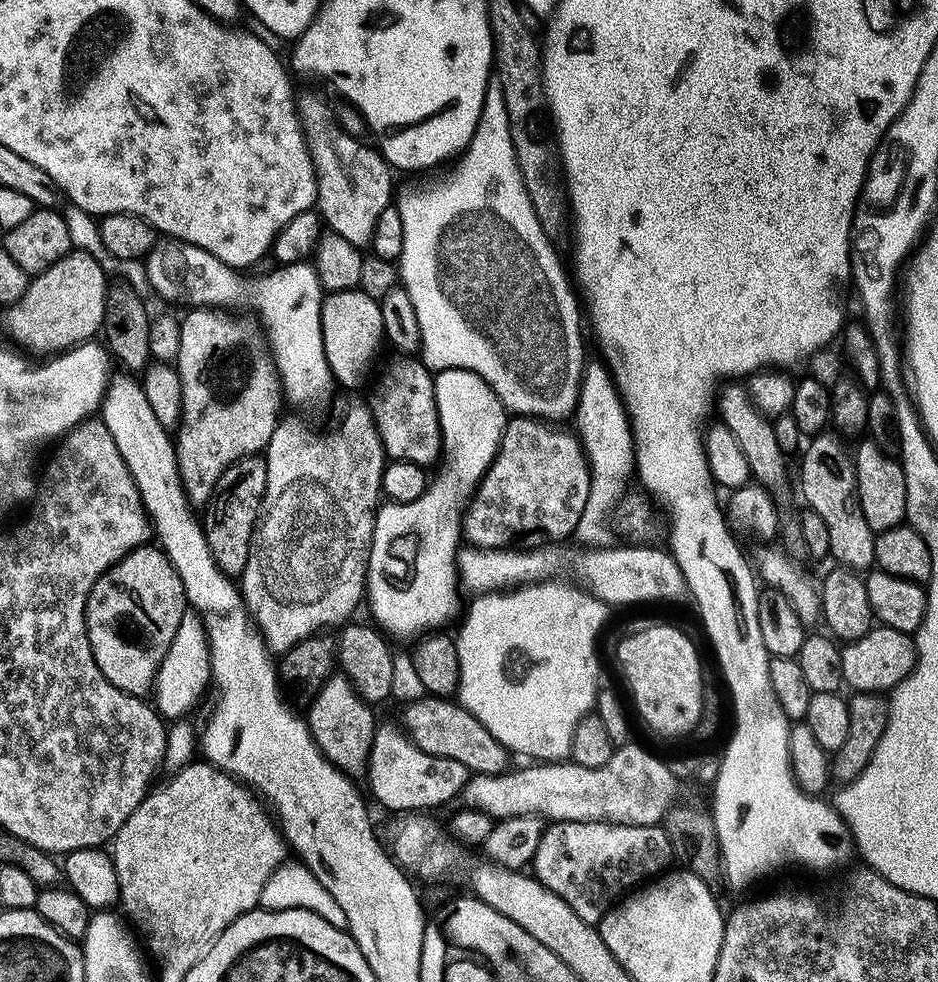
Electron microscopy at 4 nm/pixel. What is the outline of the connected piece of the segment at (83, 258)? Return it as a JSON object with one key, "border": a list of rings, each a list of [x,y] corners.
{"border":[[[71,251],[54,266],[29,279],[24,293],[3,309],[4,332],[17,349],[36,358],[47,358],[79,344],[87,344],[104,326],[109,277],[88,253]]]}

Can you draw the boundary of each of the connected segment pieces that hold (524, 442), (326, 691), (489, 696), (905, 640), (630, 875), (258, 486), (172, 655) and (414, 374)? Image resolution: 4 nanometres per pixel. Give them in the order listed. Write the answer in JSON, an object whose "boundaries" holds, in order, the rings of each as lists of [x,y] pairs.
{"boundaries":[[[[513,415],[509,419],[504,433],[500,439],[500,449],[497,450],[492,464],[485,472],[480,485],[477,486],[472,494],[471,500],[467,501],[466,507],[462,513],[462,536],[465,541],[473,548],[510,548],[513,546],[556,546],[569,536],[575,537],[576,527],[582,518],[582,510],[586,510],[586,498],[590,498],[590,470],[588,469],[588,460],[584,456],[584,448],[580,445],[580,438],[575,431],[568,432],[556,422],[549,422],[534,416]]],[[[342,674],[328,677],[311,700],[306,719],[320,753],[345,776],[363,777],[368,770],[368,755],[378,727],[373,705],[365,702]]],[[[553,578],[551,580],[541,580],[534,584],[521,584],[511,590],[485,592],[477,595],[473,599],[476,601],[469,608],[467,605],[462,616],[464,625],[461,626],[460,633],[455,633],[454,636],[456,649],[458,650],[458,666],[460,667],[459,703],[470,710],[486,726],[490,734],[502,742],[510,752],[518,752],[540,762],[560,762],[571,755],[574,730],[582,717],[586,716],[595,707],[598,689],[602,684],[602,681],[600,681],[600,664],[596,661],[596,639],[599,638],[600,627],[603,626],[604,619],[610,612],[609,605],[575,583],[572,583],[573,585],[559,584],[560,582],[559,579]]],[[[874,626],[857,640],[849,640],[840,648],[843,683],[853,693],[891,693],[916,668],[916,642],[909,633]]],[[[562,820],[545,827],[530,868],[540,884],[558,894],[582,922],[599,925],[614,902],[629,890],[661,875],[673,860],[674,853],[663,827],[634,828],[607,820]]],[[[247,456],[236,460],[223,472],[222,478],[216,483],[212,499],[205,507],[204,511],[207,514],[202,518],[202,527],[207,538],[207,545],[210,546],[211,556],[214,558],[215,564],[229,578],[241,577],[246,566],[254,524],[258,518],[263,494],[265,494],[266,476],[267,466],[262,456]]],[[[185,609],[153,684],[152,700],[156,710],[163,719],[183,719],[183,715],[197,704],[206,688],[209,689],[211,677],[212,663],[209,662],[209,644],[204,624],[195,609]]],[[[400,354],[384,368],[366,403],[372,412],[374,426],[380,435],[389,461],[409,460],[421,466],[435,465],[442,456],[440,415],[436,405],[436,382],[423,359]]]]}

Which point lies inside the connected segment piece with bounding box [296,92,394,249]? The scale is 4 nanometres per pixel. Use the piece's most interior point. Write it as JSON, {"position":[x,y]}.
{"position":[353,181]}

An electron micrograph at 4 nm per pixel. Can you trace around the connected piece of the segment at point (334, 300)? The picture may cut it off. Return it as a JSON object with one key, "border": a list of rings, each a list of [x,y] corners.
{"border":[[[360,289],[327,293],[320,304],[320,321],[322,322],[323,350],[332,377],[346,388],[356,388],[383,343],[384,327],[379,301],[370,298]]]}

